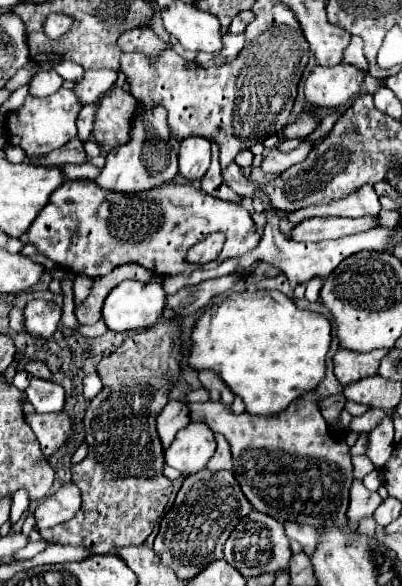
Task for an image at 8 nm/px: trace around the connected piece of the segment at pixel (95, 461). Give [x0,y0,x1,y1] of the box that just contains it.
[43,317,181,555]

